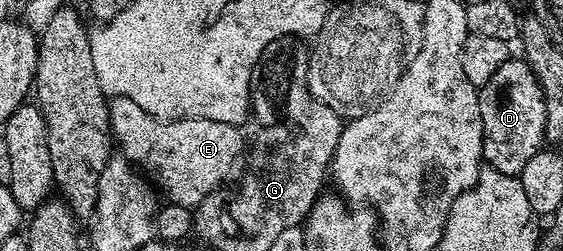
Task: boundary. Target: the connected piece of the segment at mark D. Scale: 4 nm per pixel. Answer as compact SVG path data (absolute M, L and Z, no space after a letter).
M508 58L504 64L497 66L493 78L478 89L481 106L481 122L483 123L483 159L490 167L496 168L506 176L518 176L523 171L525 162L533 158L545 144L545 98L543 87L535 77L534 70L526 59Z

